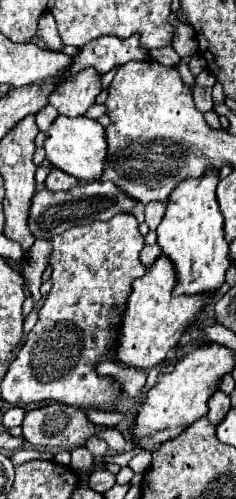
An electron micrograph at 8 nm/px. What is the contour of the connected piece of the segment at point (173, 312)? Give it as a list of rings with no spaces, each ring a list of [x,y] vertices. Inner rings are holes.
[[[161,254],[149,268],[147,272],[137,278],[133,282],[133,290],[129,294],[129,300],[127,300],[127,306],[125,306],[125,312],[123,312],[123,318],[121,318],[121,324],[119,324],[119,336],[117,336],[117,350],[115,350],[115,360],[127,368],[139,368],[139,370],[149,370],[153,366],[157,366],[159,362],[163,362],[169,352],[177,346],[179,338],[183,336],[183,332],[189,328],[187,322],[193,322],[197,318],[197,314],[205,308],[207,304],[207,296],[205,294],[197,294],[197,296],[173,296],[171,290],[173,290],[173,284],[175,284],[175,270],[169,262],[169,258],[165,254]]]

